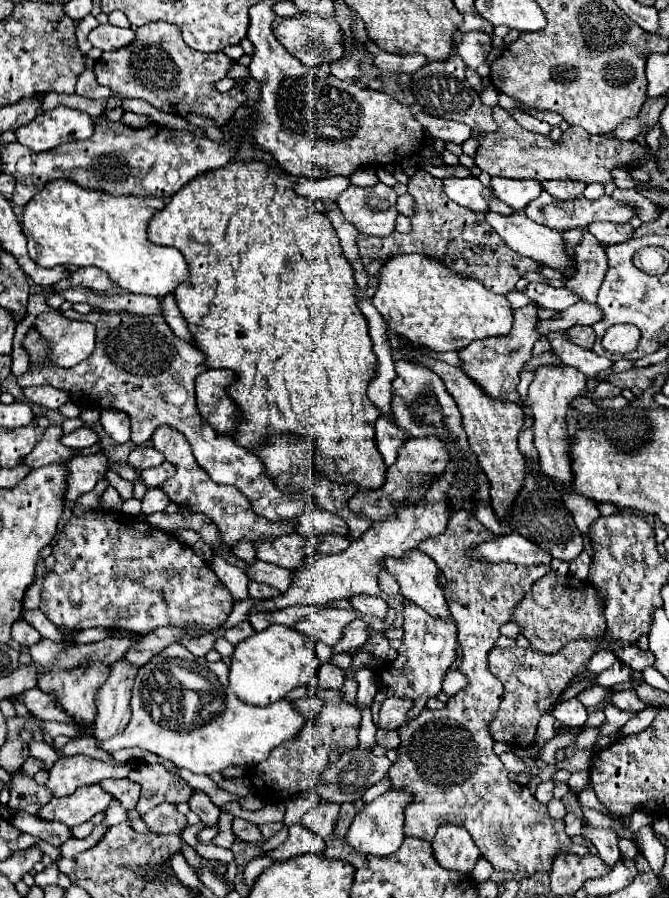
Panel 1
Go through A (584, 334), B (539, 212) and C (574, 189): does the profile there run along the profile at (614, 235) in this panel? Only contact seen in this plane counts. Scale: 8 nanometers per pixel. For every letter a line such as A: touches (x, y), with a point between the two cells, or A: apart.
A: apart
B: touches (607, 221)
C: apart

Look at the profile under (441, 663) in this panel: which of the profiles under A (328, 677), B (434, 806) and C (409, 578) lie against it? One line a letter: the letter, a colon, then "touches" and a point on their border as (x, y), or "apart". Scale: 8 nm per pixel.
A: apart
B: touches (396, 697)
C: touches (425, 610)

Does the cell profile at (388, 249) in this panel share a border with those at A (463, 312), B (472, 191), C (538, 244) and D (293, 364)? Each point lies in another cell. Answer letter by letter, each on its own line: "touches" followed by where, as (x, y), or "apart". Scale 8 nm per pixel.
A: touches (439, 262)
B: touches (457, 202)
C: touches (506, 244)
D: touches (355, 295)

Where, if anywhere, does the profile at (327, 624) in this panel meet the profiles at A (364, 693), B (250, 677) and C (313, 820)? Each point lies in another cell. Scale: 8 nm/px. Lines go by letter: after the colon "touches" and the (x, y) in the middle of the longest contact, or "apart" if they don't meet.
A: apart
B: touches (304, 633)
C: apart

